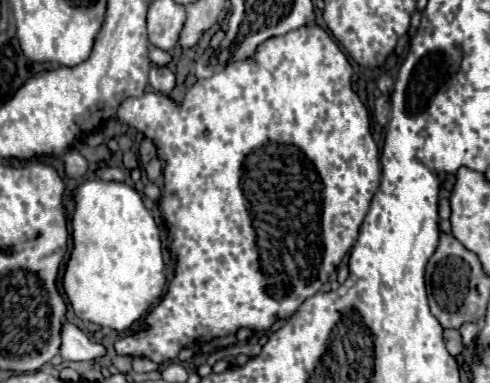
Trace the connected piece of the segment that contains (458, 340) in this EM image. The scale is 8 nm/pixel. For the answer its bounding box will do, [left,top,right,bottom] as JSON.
[444,329,462,355]

